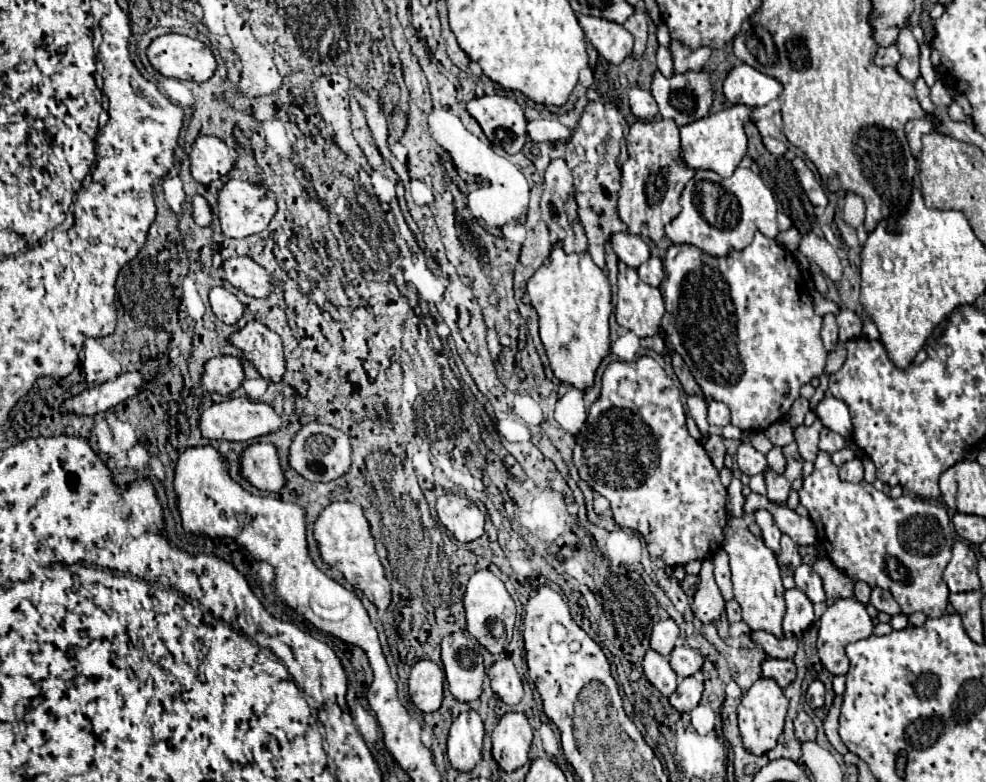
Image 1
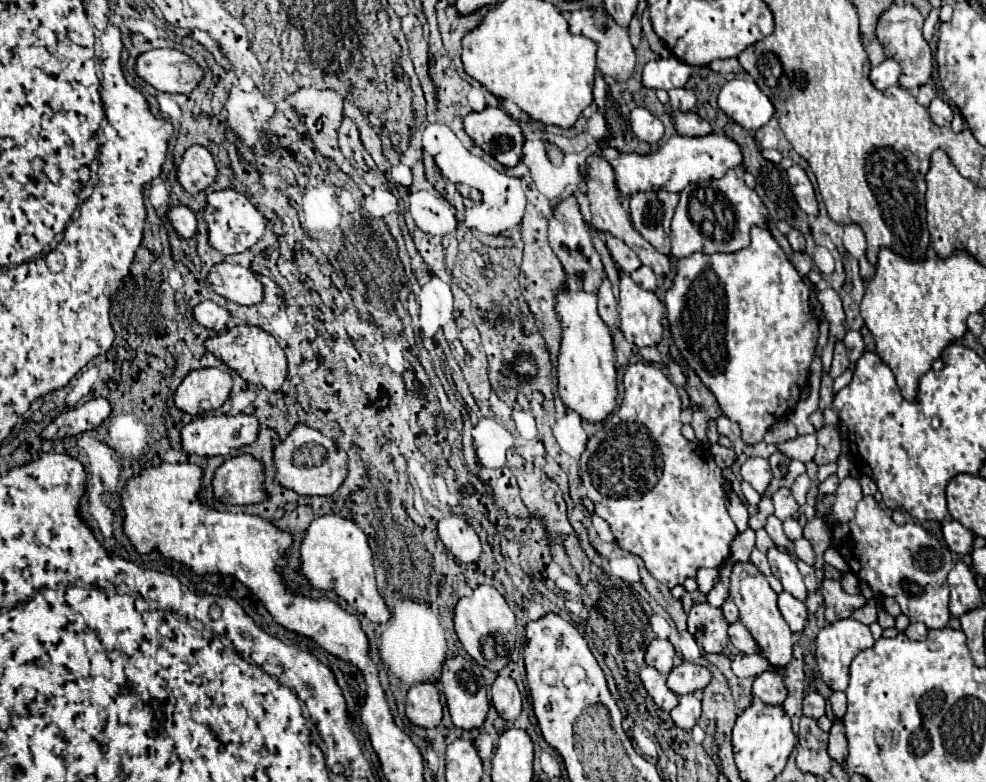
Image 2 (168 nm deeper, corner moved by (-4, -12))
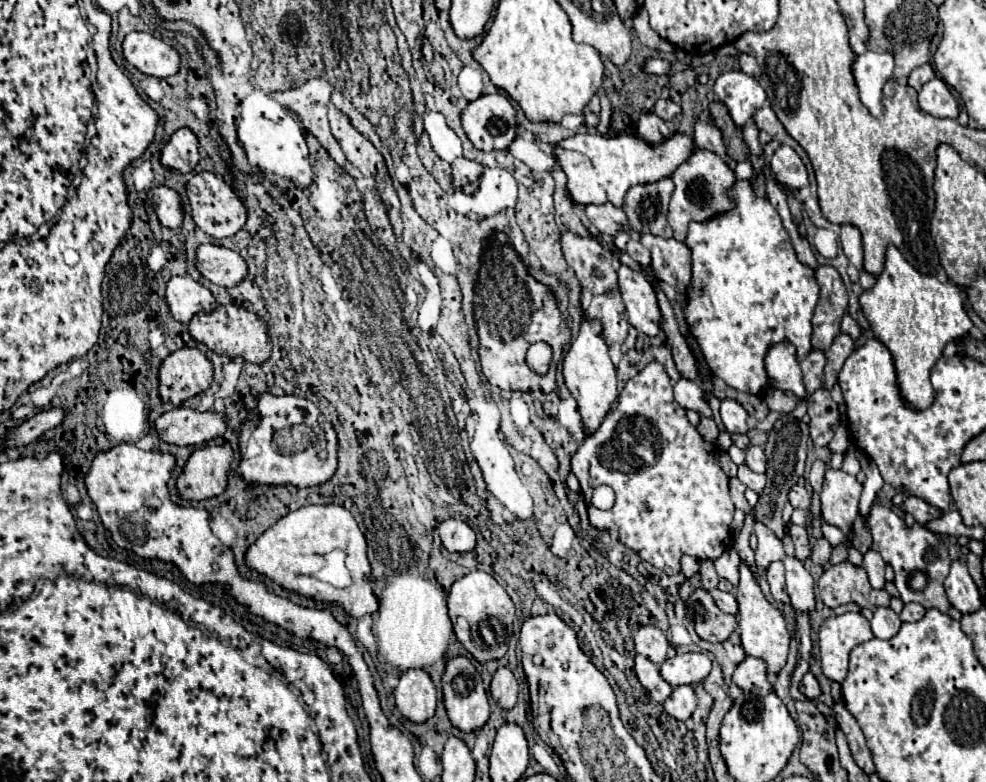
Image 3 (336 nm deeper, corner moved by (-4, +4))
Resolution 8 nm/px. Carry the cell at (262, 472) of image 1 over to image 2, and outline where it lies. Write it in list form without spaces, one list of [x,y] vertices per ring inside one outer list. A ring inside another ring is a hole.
[[[249,454],[227,458],[213,474],[213,498],[231,506],[263,500],[263,466]]]

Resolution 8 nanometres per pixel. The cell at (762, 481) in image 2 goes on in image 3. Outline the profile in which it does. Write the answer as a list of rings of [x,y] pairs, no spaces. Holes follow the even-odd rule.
[[[749,446],[745,452],[747,452],[747,460],[745,460],[745,464],[747,464],[753,472],[765,472],[767,456],[765,456],[763,448],[761,448],[761,446]]]

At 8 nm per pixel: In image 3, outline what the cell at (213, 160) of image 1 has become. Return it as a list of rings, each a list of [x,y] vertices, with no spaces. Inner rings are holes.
[[[189,128],[177,130],[161,152],[161,164],[181,174],[193,172],[199,158],[199,140]]]

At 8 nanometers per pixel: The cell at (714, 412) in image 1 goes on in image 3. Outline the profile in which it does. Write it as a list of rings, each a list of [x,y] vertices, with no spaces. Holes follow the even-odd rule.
[[[721,400],[721,420],[729,432],[747,434],[747,412],[735,400]]]

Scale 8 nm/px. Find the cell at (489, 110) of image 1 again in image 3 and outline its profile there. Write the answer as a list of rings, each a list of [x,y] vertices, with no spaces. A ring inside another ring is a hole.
[[[501,94],[479,96],[463,110],[461,122],[469,140],[485,152],[509,148],[515,140],[517,110]]]

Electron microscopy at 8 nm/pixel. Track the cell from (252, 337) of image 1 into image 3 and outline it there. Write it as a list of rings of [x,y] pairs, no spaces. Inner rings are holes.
[[[235,304],[217,306],[213,312],[195,314],[193,320],[189,322],[189,332],[197,342],[205,344],[207,348],[215,350],[221,356],[243,358],[253,364],[263,364],[271,356],[271,336],[267,334],[265,320],[255,312],[249,312]]]

